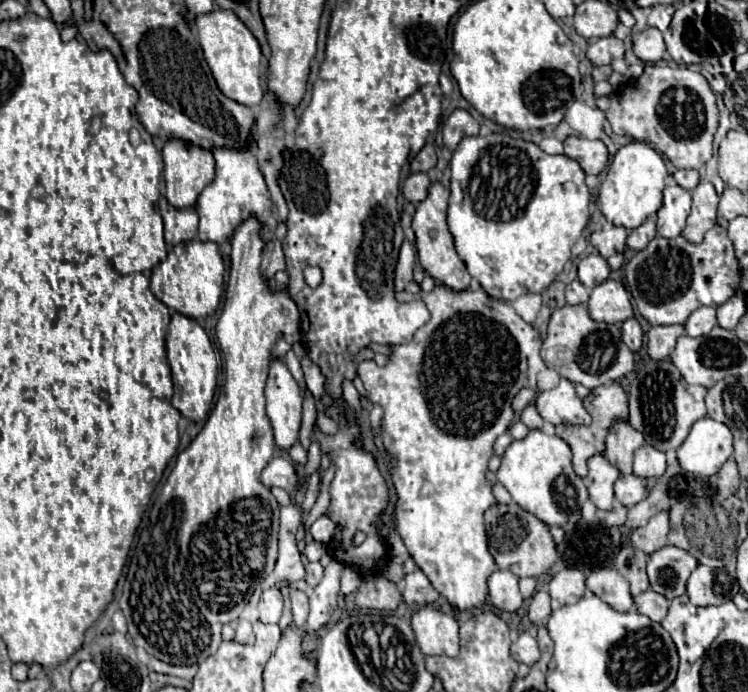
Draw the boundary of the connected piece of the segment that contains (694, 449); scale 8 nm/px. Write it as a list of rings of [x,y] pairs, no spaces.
[[[710,417],[696,421],[690,435],[678,449],[678,461],[682,469],[700,477],[710,477],[720,471],[726,459],[732,455],[732,433],[724,423]]]

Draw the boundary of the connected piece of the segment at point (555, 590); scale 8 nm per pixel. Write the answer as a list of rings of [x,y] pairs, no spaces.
[[[564,569],[556,573],[548,585],[550,597],[560,605],[576,603],[584,595],[584,573],[578,569]]]

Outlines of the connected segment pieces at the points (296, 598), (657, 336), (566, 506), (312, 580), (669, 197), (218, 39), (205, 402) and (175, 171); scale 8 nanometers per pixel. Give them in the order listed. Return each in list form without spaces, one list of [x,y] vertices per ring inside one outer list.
[[[296,591],[292,595],[292,613],[294,613],[294,623],[296,625],[306,625],[306,617],[308,617],[308,597],[302,591]]]
[[[656,325],[648,331],[648,355],[652,361],[662,361],[670,357],[678,337],[686,333],[684,325]]]
[[[538,429],[530,431],[526,439],[514,441],[506,449],[496,477],[524,511],[538,519],[542,513],[542,521],[548,527],[562,527],[566,533],[574,531],[576,523],[580,521],[580,509],[588,499],[588,491],[572,469],[572,453],[566,441]]]
[[[308,563],[308,565],[306,565],[306,583],[308,583],[310,587],[316,587],[316,585],[320,583],[322,573],[324,573],[324,569],[322,569],[320,563]]]
[[[670,185],[664,189],[664,205],[658,211],[658,233],[666,239],[678,237],[686,227],[686,217],[690,213],[692,197],[690,191],[680,185]]]
[[[216,9],[208,15],[200,15],[196,19],[196,31],[202,43],[204,57],[208,61],[208,67],[218,83],[218,89],[232,101],[242,103],[246,107],[258,105],[262,101],[262,51],[256,41],[256,37],[250,33],[250,29],[234,15],[224,9]]]
[[[174,313],[168,327],[168,337],[166,337],[166,353],[168,353],[168,363],[172,369],[172,381],[174,381],[172,405],[180,411],[182,417],[190,421],[206,419],[216,393],[220,367],[220,357],[208,339],[208,335],[190,317]]]
[[[180,139],[166,141],[162,149],[164,157],[164,181],[166,181],[166,199],[174,209],[186,209],[194,207],[198,195],[206,185],[214,181],[214,157],[210,151],[200,149],[196,145],[190,145]]]

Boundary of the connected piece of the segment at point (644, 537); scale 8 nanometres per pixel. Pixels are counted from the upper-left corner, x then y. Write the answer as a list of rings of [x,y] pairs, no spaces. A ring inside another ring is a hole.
[[[660,511],[648,521],[648,525],[632,531],[632,545],[642,549],[646,555],[652,555],[654,551],[666,545],[668,531],[670,531],[668,511]]]

